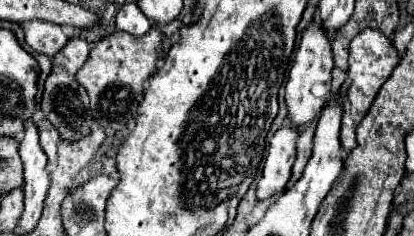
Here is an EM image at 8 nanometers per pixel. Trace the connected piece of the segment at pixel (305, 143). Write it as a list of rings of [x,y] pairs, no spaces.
[[[313,119],[313,121],[311,121],[307,127],[303,127],[301,133],[299,133],[299,139],[297,139],[297,159],[295,159],[295,165],[293,165],[293,175],[291,175],[291,179],[289,179],[287,185],[293,185],[293,183],[301,177],[301,173],[303,173],[303,169],[305,169],[309,157],[311,157],[315,127],[317,127],[317,119]]]

